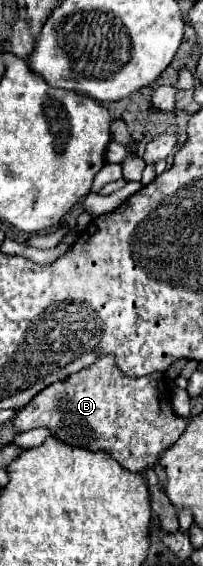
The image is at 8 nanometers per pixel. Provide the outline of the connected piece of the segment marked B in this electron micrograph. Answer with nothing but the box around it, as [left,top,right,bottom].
[18,355,186,473]

